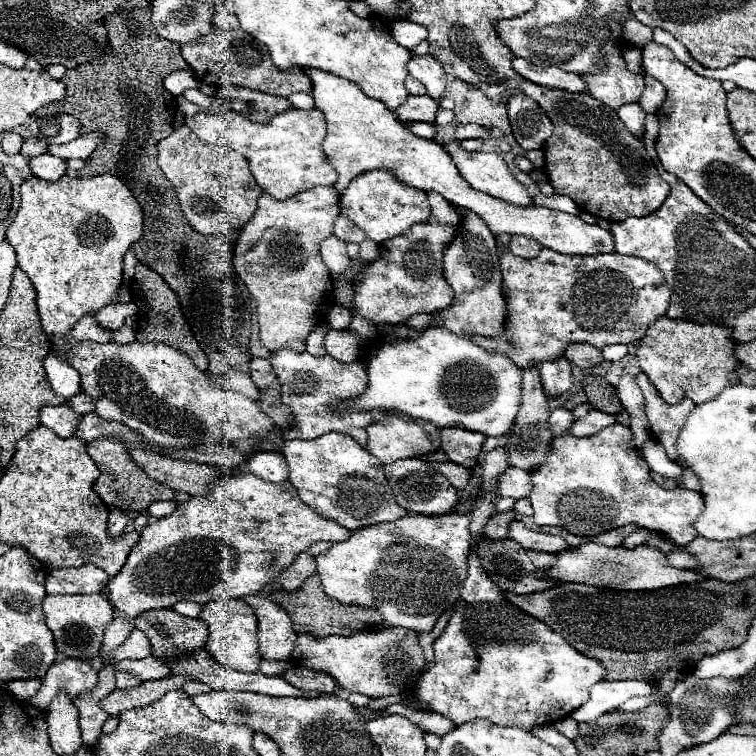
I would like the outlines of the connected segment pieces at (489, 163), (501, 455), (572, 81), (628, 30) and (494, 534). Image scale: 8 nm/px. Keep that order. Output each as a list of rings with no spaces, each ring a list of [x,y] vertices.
[[[444,142],[444,148],[454,160],[460,176],[472,188],[490,196],[498,196],[510,204],[532,204],[526,188],[510,174],[502,156],[494,152],[468,152],[458,142]]]
[[[496,448],[486,454],[484,466],[482,466],[482,488],[494,490],[494,478],[506,470],[506,450]]]
[[[516,58],[512,62],[514,70],[540,86],[548,86],[548,88],[558,88],[558,90],[568,90],[568,92],[586,92],[586,82],[580,76],[574,74],[566,74],[560,68],[538,68],[532,62],[526,62],[524,58]]]
[[[628,18],[624,24],[624,36],[626,42],[630,42],[632,46],[644,46],[646,42],[652,40],[652,28],[644,26],[636,18]]]
[[[506,510],[506,512],[494,512],[488,518],[488,524],[484,526],[484,534],[488,538],[506,538],[508,536],[508,528],[510,522],[514,520],[514,510]]]

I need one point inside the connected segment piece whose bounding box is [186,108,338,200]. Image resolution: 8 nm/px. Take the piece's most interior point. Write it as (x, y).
(285, 157)

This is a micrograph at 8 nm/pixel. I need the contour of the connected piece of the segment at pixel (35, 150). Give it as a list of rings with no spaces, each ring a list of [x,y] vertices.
[[[28,138],[28,140],[24,140],[24,144],[22,144],[22,150],[20,150],[20,154],[24,156],[24,158],[36,158],[36,156],[40,156],[40,154],[44,154],[46,152],[46,144],[42,142],[42,140],[38,140],[38,138]]]

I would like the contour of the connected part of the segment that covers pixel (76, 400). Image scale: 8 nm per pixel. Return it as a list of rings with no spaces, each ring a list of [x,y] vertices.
[[[76,394],[76,396],[72,396],[70,400],[68,400],[68,406],[74,410],[74,412],[78,412],[78,414],[88,414],[88,412],[94,412],[94,400],[90,398],[90,396],[86,396],[86,394]]]

